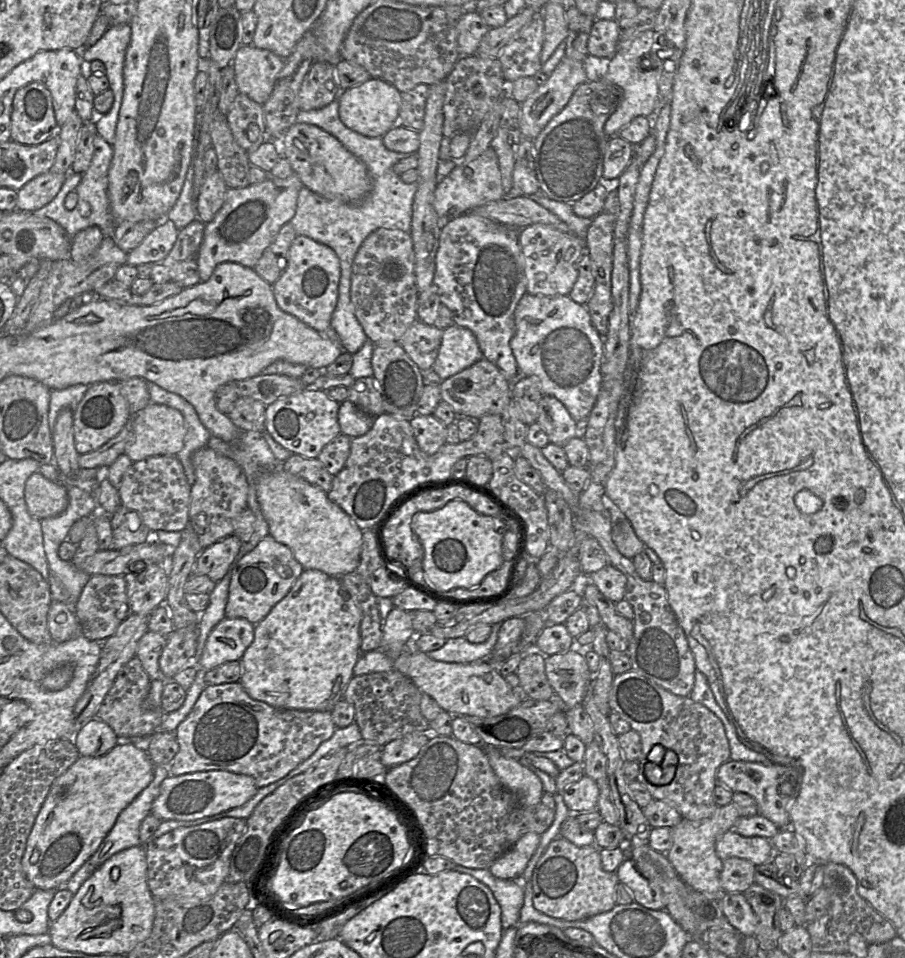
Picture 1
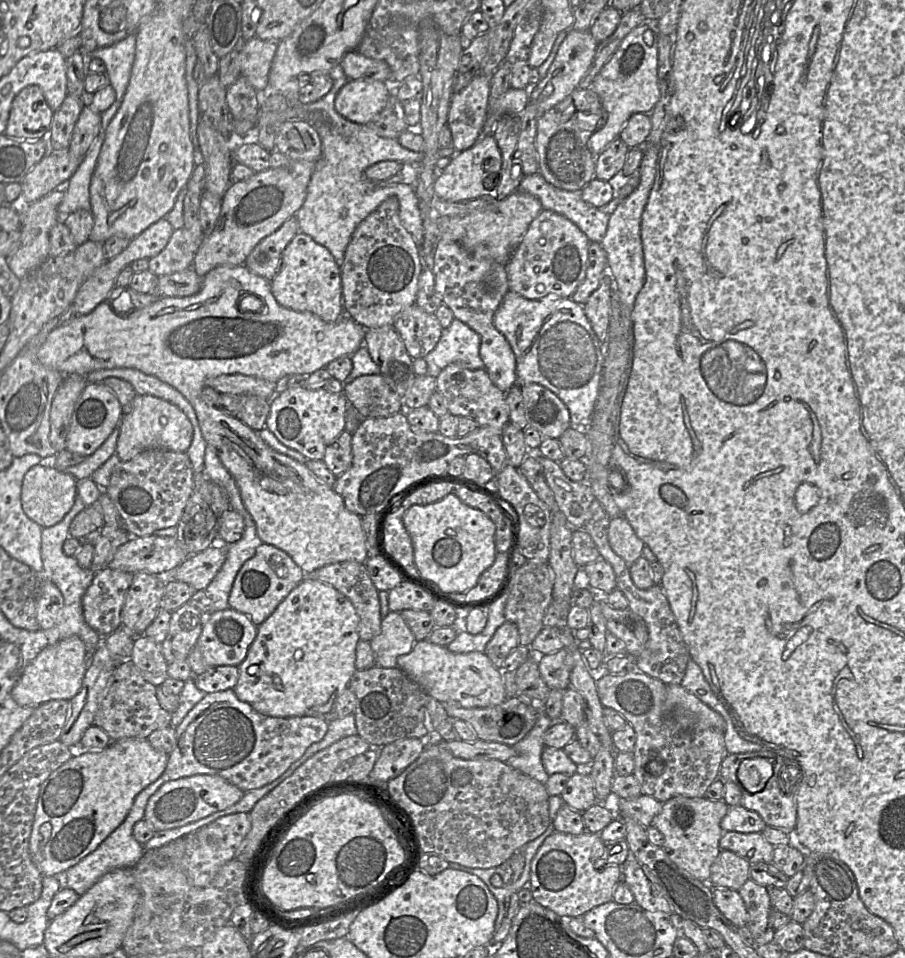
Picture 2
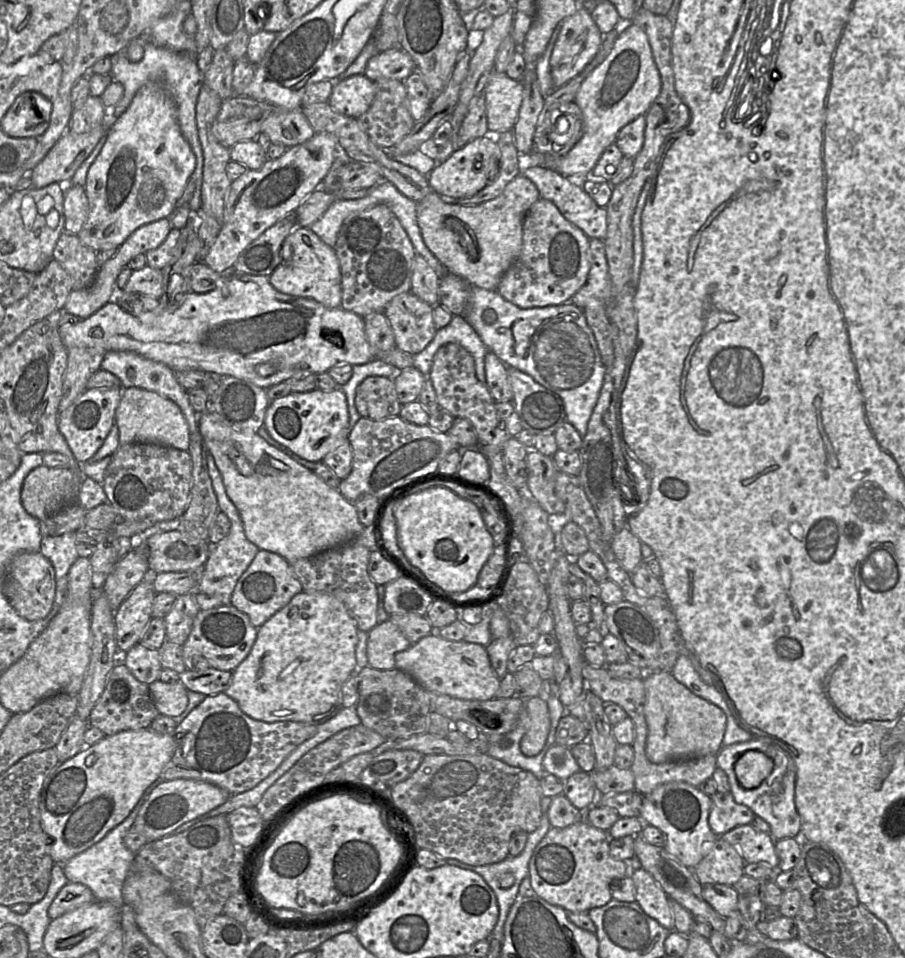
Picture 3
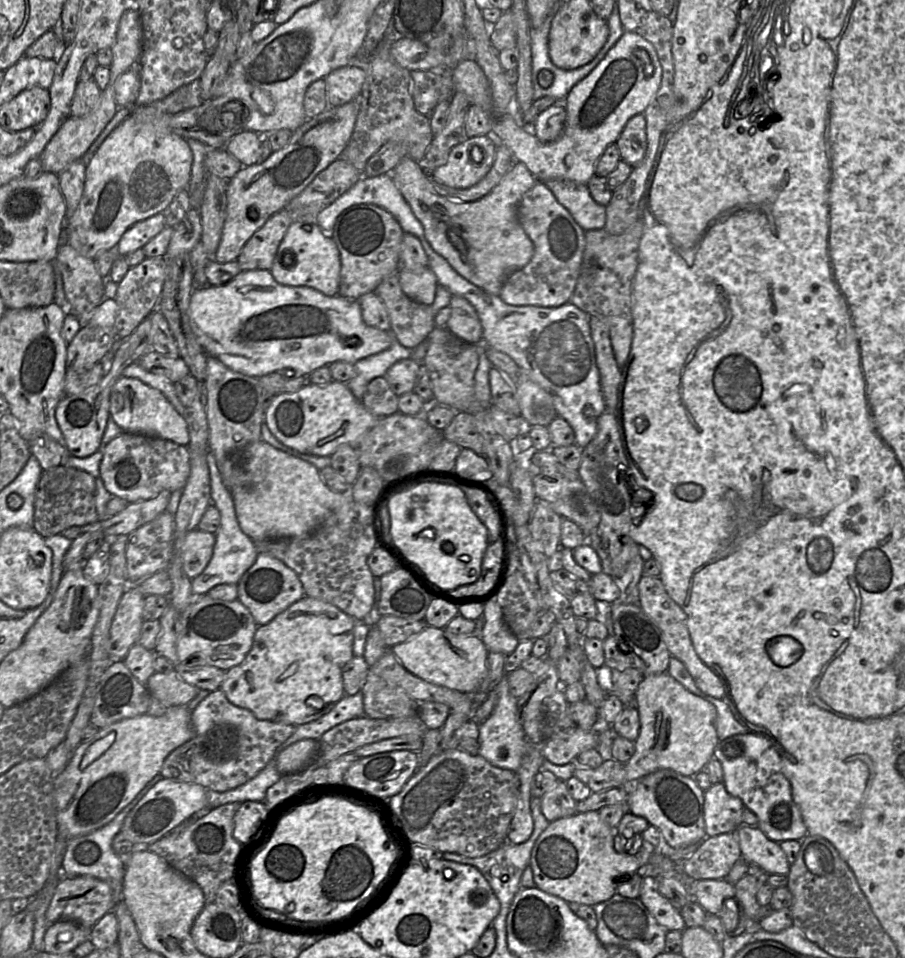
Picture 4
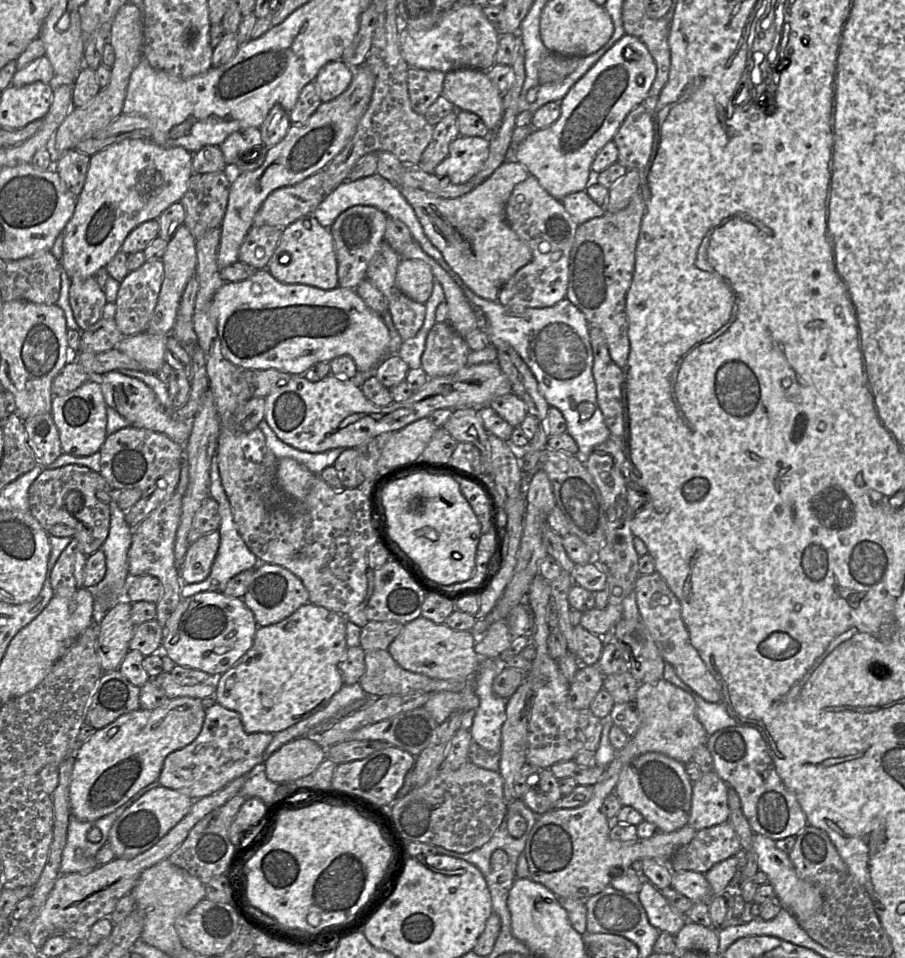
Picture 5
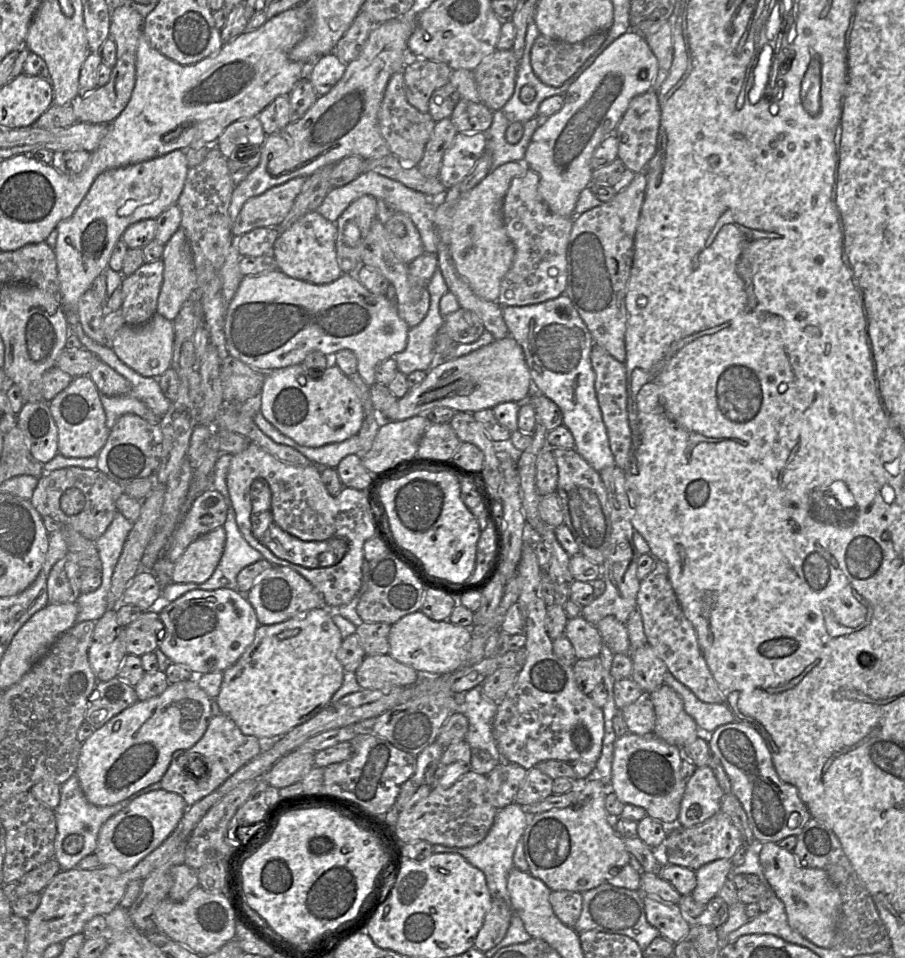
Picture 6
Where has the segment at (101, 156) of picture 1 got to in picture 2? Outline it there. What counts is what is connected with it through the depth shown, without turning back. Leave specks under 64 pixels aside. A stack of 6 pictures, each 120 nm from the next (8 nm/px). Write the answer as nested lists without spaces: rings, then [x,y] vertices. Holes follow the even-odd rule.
[[[100,132],[93,145],[82,159],[78,169],[69,179],[69,186],[58,206],[59,221],[77,210],[91,211],[90,182],[105,139],[105,132]]]

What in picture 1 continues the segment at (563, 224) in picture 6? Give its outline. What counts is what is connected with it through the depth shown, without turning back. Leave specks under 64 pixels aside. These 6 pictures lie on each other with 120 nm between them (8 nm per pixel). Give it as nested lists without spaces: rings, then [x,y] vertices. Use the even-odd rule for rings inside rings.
[[[540,223],[527,226],[518,233],[527,293],[543,296],[569,295],[578,277],[578,261],[586,253],[585,239]]]

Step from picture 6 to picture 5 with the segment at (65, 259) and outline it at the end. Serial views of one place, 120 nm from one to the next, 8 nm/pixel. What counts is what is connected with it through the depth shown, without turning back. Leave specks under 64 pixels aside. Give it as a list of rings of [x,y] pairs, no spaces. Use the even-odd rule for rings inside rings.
[[[145,138],[125,139],[90,156],[84,187],[74,213],[65,226],[60,264],[68,277],[88,278],[105,267],[121,249],[126,236],[139,224],[158,219],[170,205],[181,200],[193,174],[192,154],[183,147],[162,147]]]

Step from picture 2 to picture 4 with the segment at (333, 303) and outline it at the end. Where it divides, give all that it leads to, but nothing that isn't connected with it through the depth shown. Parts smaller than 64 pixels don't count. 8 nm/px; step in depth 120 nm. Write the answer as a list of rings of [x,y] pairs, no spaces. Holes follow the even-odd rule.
[[[294,220],[278,247],[274,262],[269,271],[276,282],[281,285],[310,287],[326,296],[332,297],[339,293],[340,269],[339,250],[331,236],[324,233],[316,221],[303,225],[301,220]],[[283,253],[294,255],[292,263],[287,264],[290,266],[285,266],[285,268],[281,265]]]

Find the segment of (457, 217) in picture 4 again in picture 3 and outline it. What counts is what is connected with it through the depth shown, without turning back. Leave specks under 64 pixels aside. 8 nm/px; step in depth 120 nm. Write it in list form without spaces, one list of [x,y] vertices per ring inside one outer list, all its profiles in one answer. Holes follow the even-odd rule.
[[[522,174],[512,179],[498,197],[478,205],[460,204],[458,200],[445,199],[435,191],[431,191],[417,203],[417,222],[427,248],[447,272],[461,277],[472,286],[496,290],[502,276],[522,250],[524,217],[539,198],[534,183]]]

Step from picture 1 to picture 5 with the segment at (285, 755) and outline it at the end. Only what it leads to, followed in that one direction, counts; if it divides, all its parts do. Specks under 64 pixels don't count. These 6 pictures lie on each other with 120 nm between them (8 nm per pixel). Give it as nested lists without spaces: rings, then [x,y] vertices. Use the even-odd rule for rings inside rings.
[[[216,702],[206,709],[198,737],[166,757],[158,781],[161,786],[184,793],[193,801],[209,796],[263,763],[264,751],[274,734],[247,733],[240,714]]]

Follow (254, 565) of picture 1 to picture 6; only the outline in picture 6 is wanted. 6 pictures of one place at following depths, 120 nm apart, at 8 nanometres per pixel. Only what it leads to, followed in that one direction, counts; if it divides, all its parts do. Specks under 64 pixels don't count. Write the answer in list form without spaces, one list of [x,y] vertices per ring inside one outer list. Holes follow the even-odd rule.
[[[278,565],[264,572],[244,595],[255,609],[260,625],[277,624],[303,616],[312,609],[326,607],[323,596],[307,579],[289,567]]]

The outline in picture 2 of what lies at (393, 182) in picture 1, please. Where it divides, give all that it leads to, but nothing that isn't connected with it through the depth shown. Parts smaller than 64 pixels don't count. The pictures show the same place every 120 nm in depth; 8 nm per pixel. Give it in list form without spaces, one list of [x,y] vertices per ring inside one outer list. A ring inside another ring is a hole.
[[[337,71],[334,84],[324,97],[308,105],[300,105],[306,111],[322,113],[326,122],[311,123],[320,136],[322,152],[315,164],[305,200],[295,217],[299,231],[326,247],[339,267],[343,264],[346,247],[356,227],[384,200],[392,196],[398,199],[399,219],[403,227],[419,247],[423,240],[423,221],[415,186],[397,183],[374,190],[372,181],[365,177],[365,170],[381,161],[398,161],[406,167],[416,168],[422,159],[422,153],[404,148],[397,139],[379,136],[369,124],[352,122],[337,113],[336,95],[348,81],[341,71]]]

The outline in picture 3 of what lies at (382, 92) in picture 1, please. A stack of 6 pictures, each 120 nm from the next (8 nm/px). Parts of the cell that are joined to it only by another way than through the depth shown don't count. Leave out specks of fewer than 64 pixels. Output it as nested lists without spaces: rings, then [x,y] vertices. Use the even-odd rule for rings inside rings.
[[[364,74],[334,82],[328,103],[341,114],[358,119],[370,107],[376,94],[376,83]]]

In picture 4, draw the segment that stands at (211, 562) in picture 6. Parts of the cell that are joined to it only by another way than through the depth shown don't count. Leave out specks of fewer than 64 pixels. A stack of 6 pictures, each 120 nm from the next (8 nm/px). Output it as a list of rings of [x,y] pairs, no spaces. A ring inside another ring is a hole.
[[[198,529],[186,534],[180,547],[182,568],[190,579],[199,576],[210,562],[216,535]]]

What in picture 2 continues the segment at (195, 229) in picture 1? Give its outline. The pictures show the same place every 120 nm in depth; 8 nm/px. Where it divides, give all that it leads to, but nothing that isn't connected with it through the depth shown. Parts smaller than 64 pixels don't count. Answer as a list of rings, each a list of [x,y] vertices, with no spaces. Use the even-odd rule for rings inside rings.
[[[186,228],[174,230],[166,247],[148,260],[148,270],[160,277],[189,269],[199,246],[200,242],[194,242]]]

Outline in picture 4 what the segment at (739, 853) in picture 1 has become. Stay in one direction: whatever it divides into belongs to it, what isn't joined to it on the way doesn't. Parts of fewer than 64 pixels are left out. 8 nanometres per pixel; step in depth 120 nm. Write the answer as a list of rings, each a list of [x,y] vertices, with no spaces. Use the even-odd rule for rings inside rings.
[[[742,825],[735,832],[747,863],[757,864],[769,875],[788,876],[791,865],[778,842],[769,839],[759,827]]]

